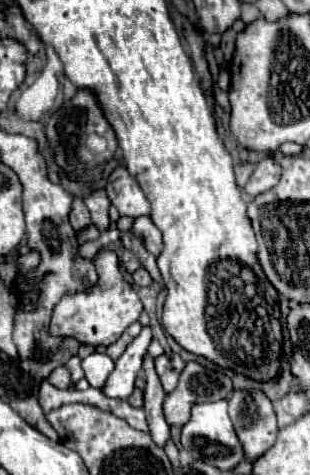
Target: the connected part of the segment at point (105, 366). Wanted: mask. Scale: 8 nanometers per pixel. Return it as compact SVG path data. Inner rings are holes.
M91 353L81 361L81 367L85 371L85 379L91 387L101 389L105 385L107 375L113 371L113 361L103 353Z

